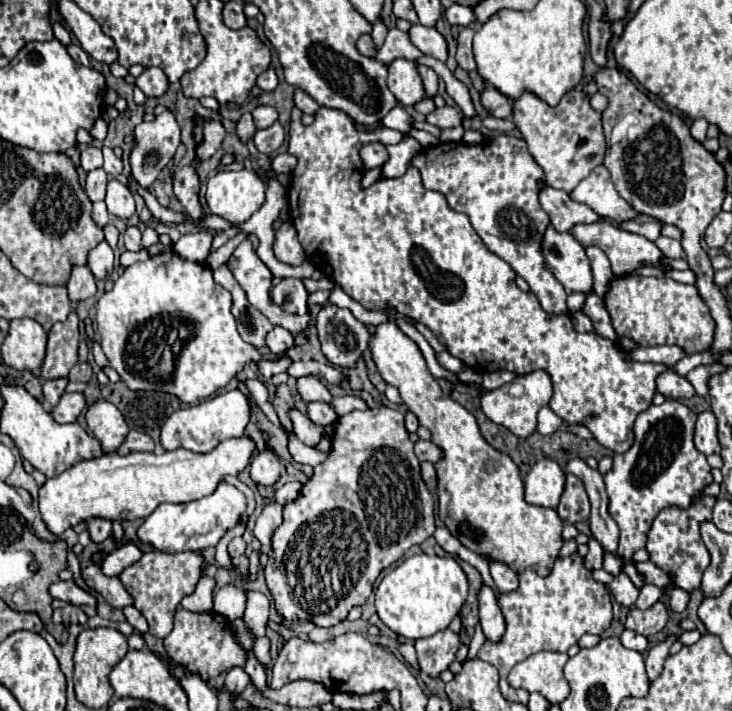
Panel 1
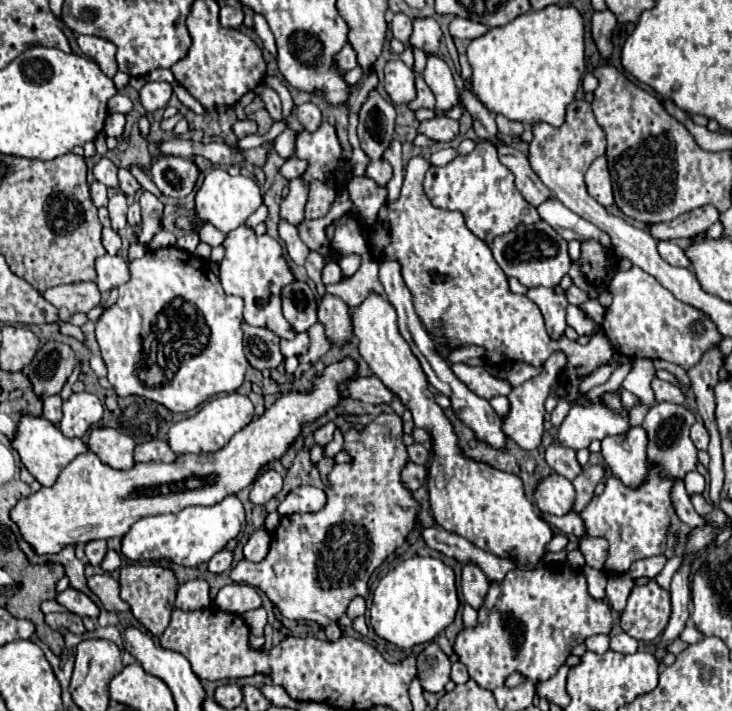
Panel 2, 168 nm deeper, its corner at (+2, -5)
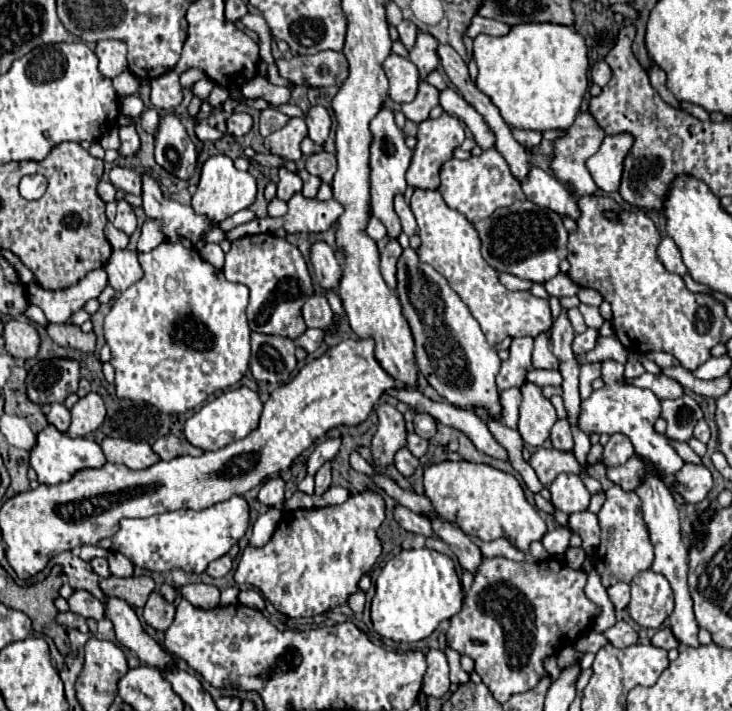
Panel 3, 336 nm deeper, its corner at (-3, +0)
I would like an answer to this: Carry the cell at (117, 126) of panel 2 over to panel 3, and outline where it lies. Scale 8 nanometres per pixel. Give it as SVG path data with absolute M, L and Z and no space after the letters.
M129 124L129 126L117 126L117 130L119 130L119 138L121 138L121 146L119 146L117 152L121 156L133 156L133 154L137 154L139 148L141 148L141 140L139 140L139 136L135 132L135 126L133 124Z

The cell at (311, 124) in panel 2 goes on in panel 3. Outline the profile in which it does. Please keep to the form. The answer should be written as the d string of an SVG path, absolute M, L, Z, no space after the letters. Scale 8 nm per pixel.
M313 106L307 116L305 116L305 124L309 128L309 138L315 144L325 144L329 130L331 130L331 118L327 114L327 110L323 106Z

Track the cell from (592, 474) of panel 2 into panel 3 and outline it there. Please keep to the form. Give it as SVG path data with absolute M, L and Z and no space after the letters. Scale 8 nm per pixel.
M613 434L609 438L609 442L605 444L605 464L607 466L621 466L627 462L627 458L631 458L635 454L631 440L625 434Z

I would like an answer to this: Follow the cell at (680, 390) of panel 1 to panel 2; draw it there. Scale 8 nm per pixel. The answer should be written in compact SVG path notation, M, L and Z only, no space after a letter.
M654 379L652 389L656 393L656 401L668 401L668 403L682 403L684 401L684 393L676 385L666 383L662 379Z

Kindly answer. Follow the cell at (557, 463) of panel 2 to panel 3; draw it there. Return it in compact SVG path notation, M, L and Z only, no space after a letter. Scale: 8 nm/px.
M567 418L557 420L551 430L551 442L557 450L571 450L573 448L573 436L571 436L571 424Z

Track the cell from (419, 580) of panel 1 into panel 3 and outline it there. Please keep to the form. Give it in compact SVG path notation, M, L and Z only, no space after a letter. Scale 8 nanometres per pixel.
M429 548L401 550L393 556L375 580L375 596L371 600L371 620L377 634L397 642L417 642L427 638L441 622L461 610L463 588L455 572L455 564L447 554Z

